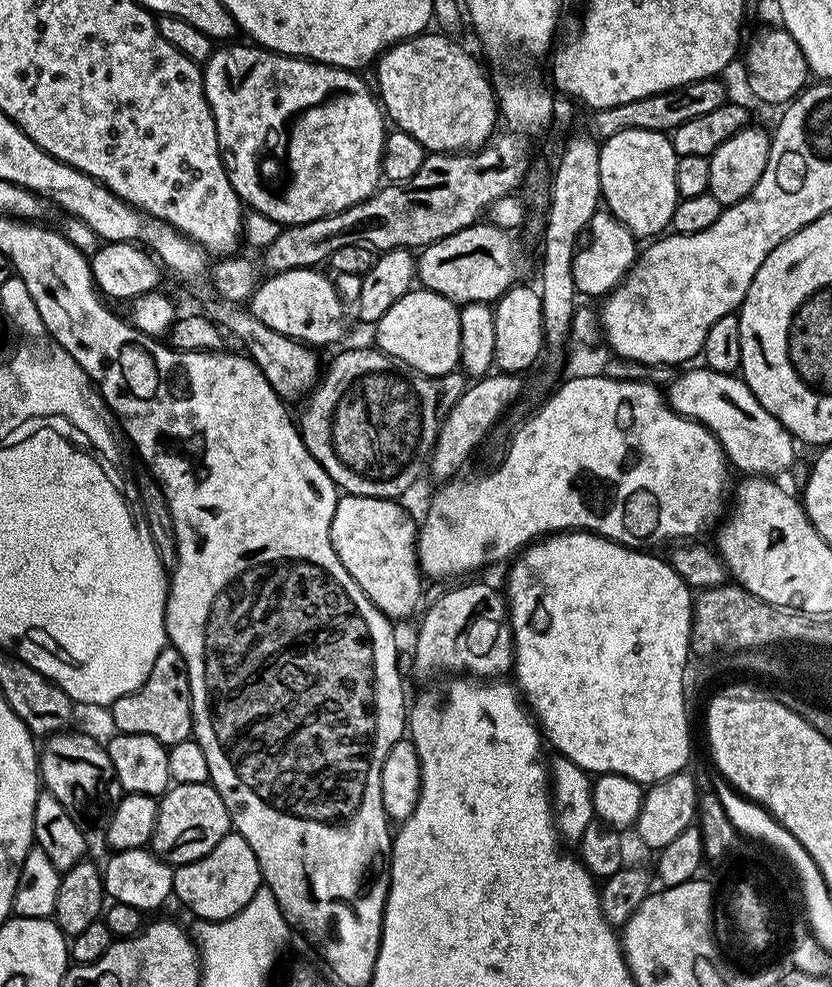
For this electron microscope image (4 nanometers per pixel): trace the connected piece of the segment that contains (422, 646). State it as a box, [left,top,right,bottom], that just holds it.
[414,584,514,678]

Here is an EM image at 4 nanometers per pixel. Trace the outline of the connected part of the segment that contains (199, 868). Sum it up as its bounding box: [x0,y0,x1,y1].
[172,830,262,920]

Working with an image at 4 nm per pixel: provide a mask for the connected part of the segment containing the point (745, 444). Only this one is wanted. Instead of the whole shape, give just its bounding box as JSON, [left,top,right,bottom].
[667,366,797,478]

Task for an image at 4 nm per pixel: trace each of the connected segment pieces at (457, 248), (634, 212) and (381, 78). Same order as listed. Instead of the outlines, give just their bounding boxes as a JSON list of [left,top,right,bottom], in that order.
[[416,222,524,306],[598,128,681,238],[375,36,498,153]]

